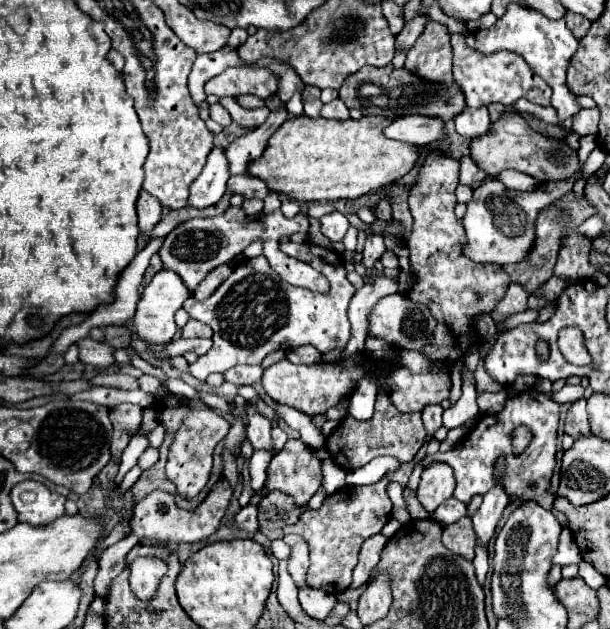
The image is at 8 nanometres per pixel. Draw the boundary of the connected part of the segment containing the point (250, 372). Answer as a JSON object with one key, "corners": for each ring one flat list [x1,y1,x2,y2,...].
{"corners":[[236,365,228,373,224,373,226,381,234,385,254,385,260,383,264,369,260,365]]}

